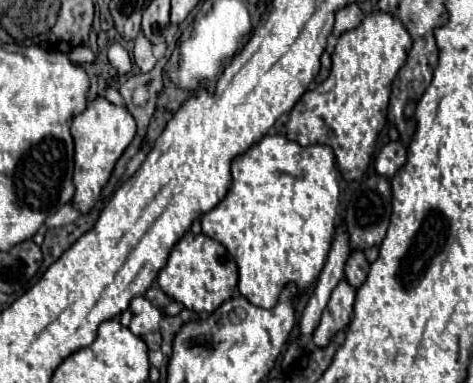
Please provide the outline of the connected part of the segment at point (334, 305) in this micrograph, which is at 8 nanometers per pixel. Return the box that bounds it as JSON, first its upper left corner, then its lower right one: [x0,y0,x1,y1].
[312,279,356,347]

